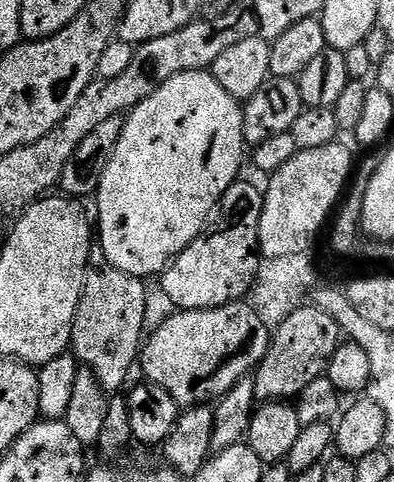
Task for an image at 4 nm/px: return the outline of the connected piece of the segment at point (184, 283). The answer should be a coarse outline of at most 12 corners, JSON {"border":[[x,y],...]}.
{"border":[[237,179],[207,232],[164,270],[177,310],[251,294],[261,186]]}

